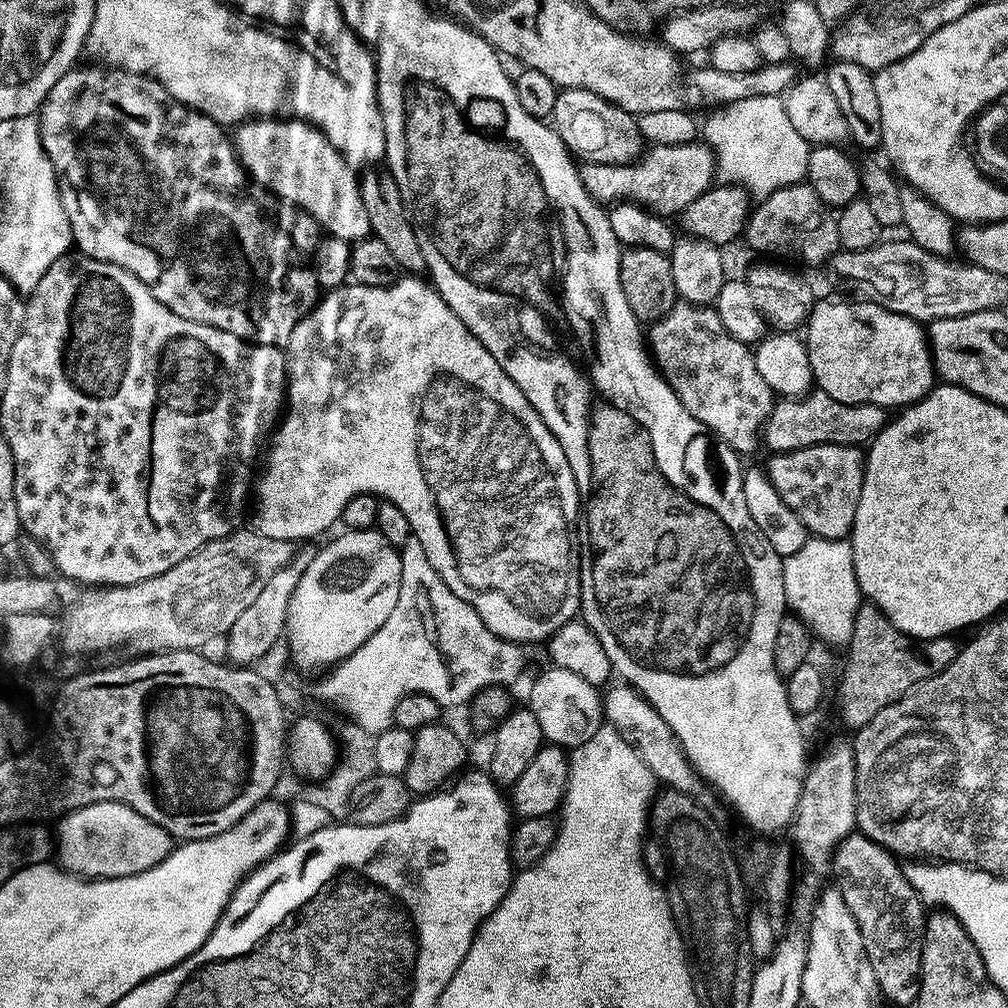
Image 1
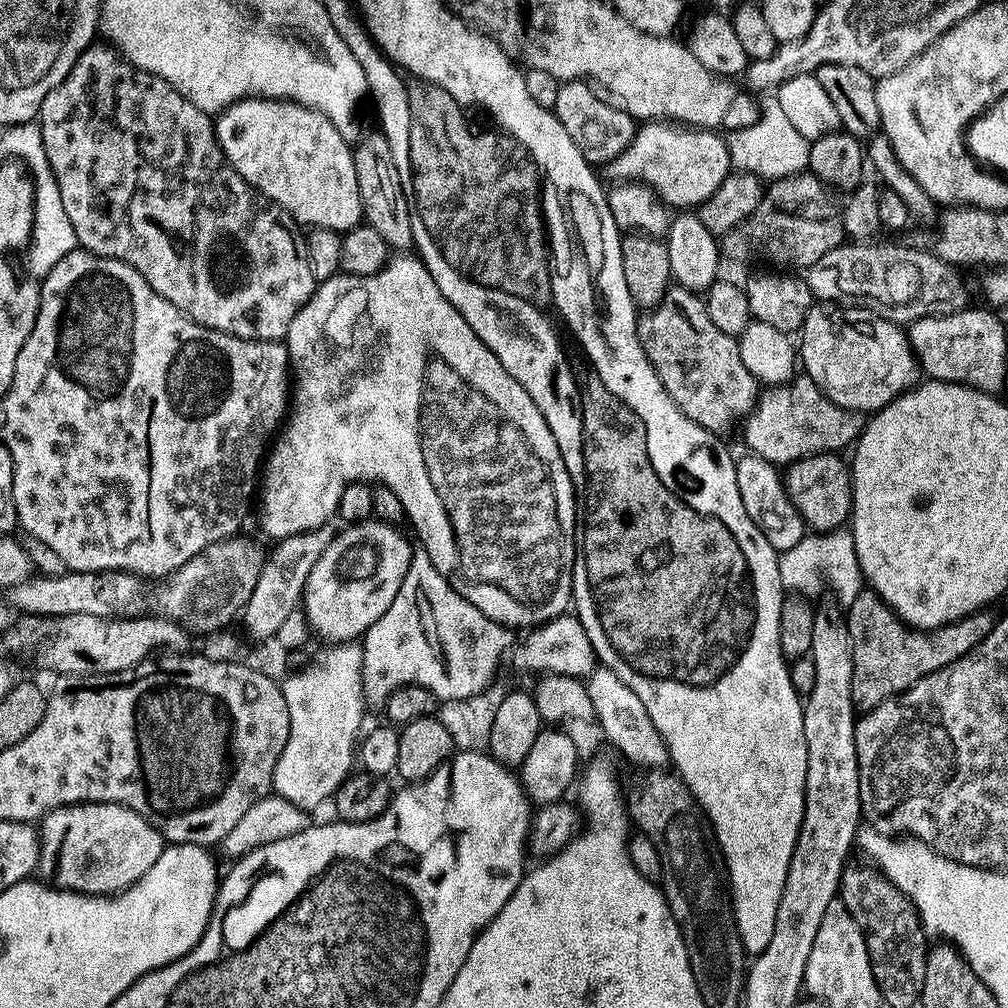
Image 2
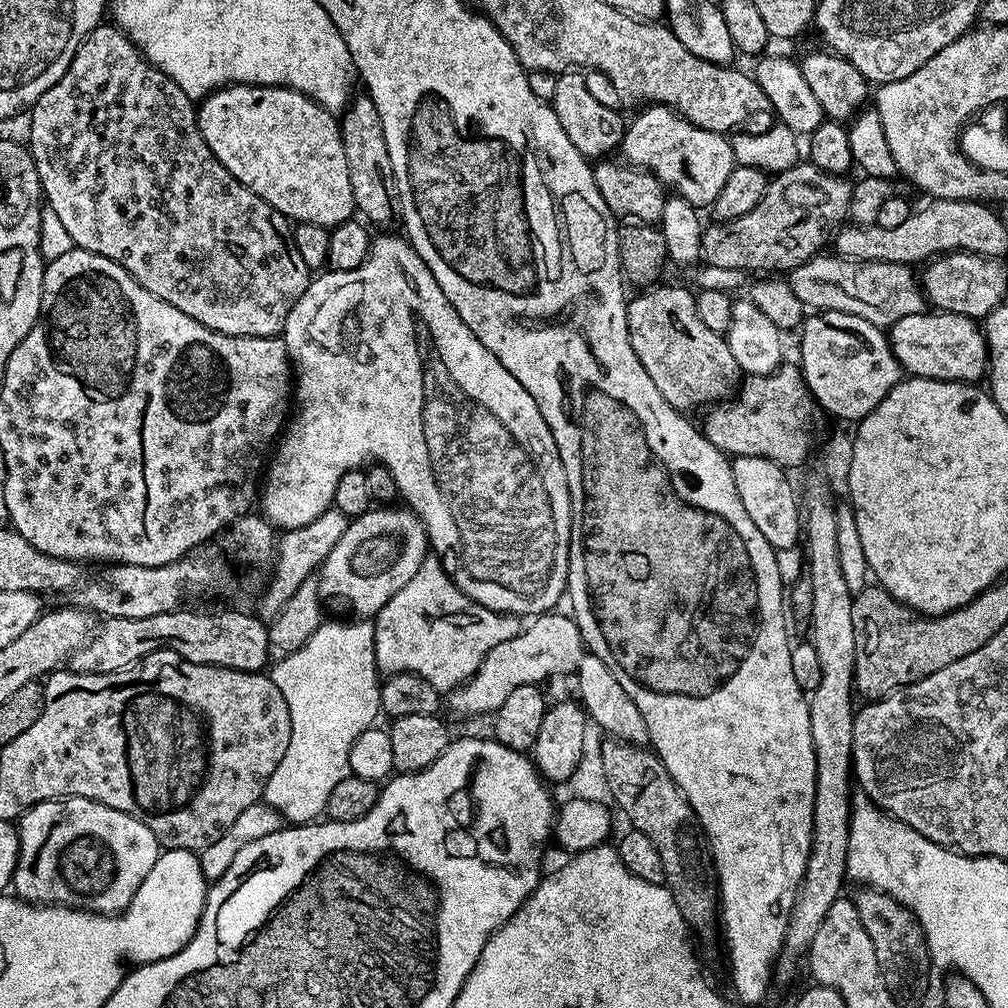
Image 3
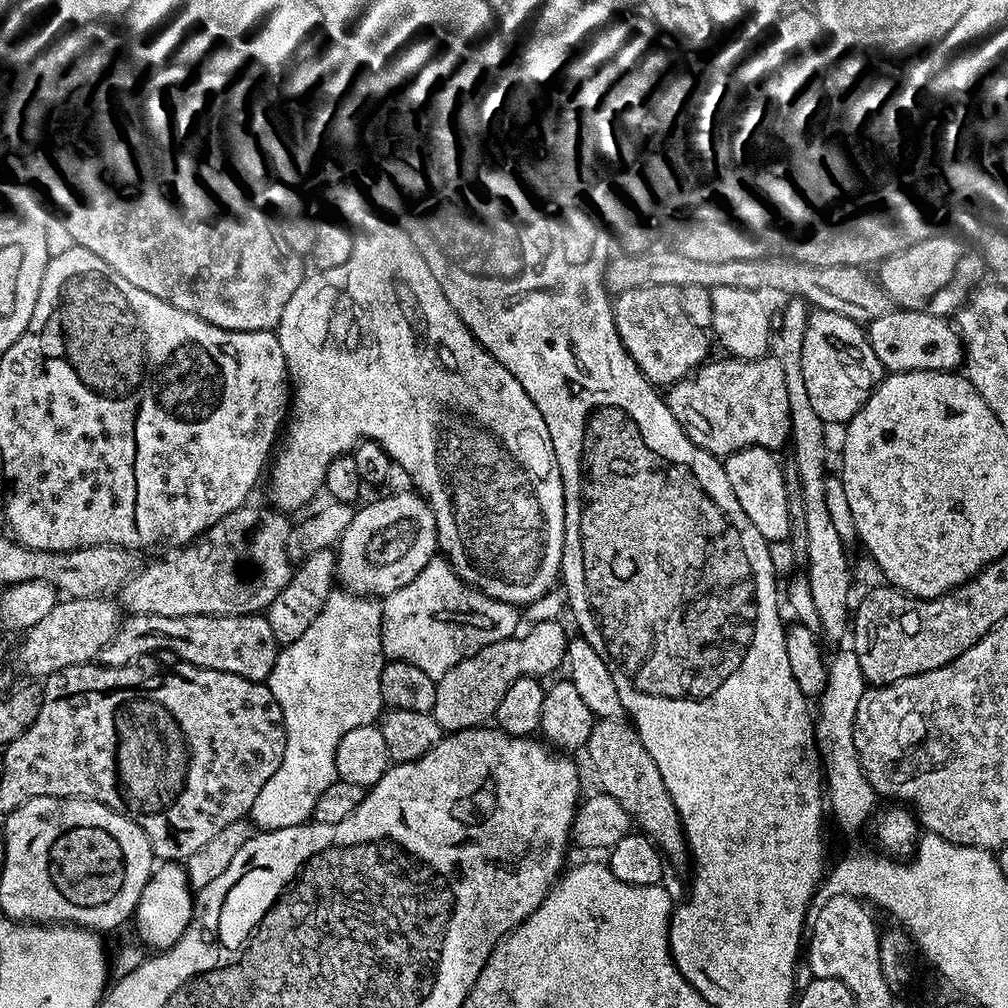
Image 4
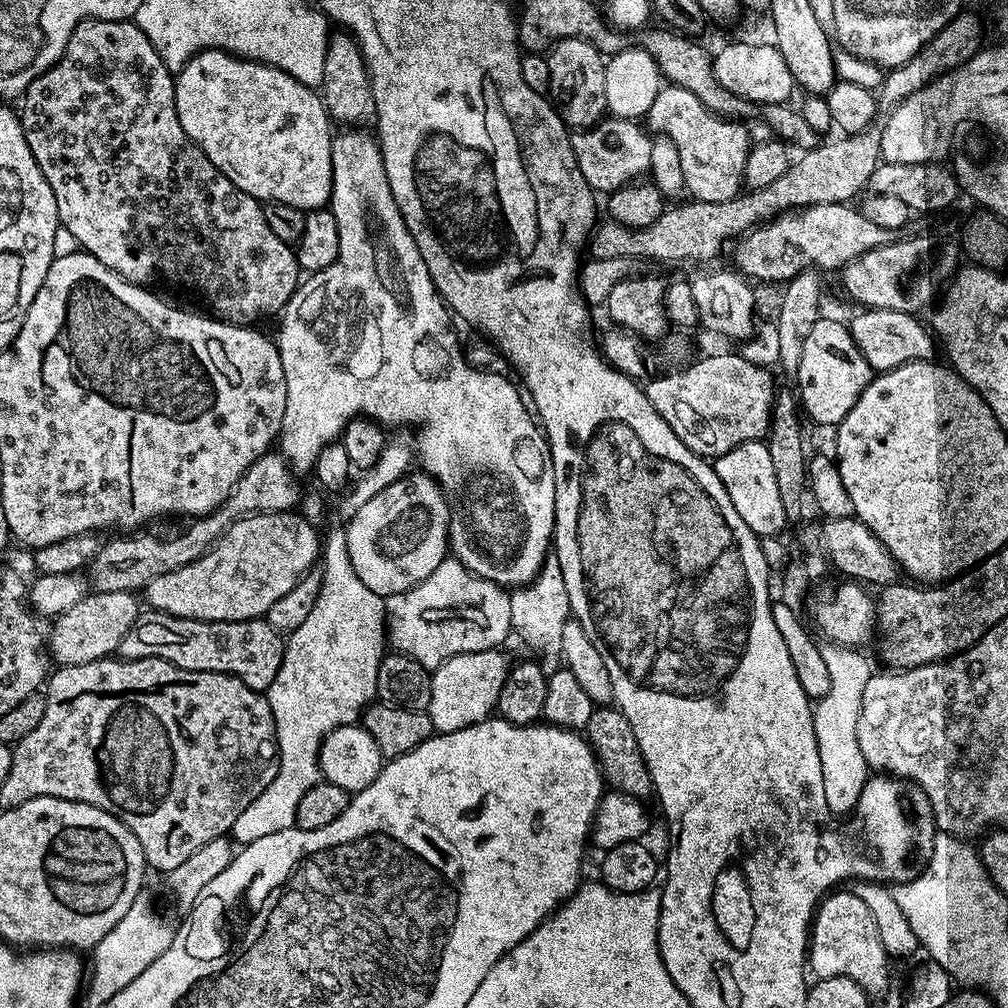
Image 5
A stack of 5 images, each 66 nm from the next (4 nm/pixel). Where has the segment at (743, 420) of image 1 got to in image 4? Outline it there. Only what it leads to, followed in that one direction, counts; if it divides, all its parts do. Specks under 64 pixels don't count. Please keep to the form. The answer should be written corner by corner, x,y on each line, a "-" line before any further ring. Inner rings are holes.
646,286
626,290
613,299
612,313
622,346
628,351
630,358
634,358
638,370
642,370
642,374
654,385
674,385
691,376
709,359
709,333
694,326
694,322
686,318
679,288

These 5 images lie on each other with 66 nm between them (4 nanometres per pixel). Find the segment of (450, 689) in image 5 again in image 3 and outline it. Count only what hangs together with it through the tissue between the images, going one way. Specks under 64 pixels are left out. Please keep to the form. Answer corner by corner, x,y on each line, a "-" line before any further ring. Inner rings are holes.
560,610
546,612
529,619
522,631
510,638
510,642
498,642
498,646
494,646
494,650
482,658
482,666
478,666
473,676
447,693
446,708
461,718
484,718
495,714
498,706
506,702
510,690
527,684
543,685
547,676
571,677
584,655
586,645
575,619
568,614
563,616

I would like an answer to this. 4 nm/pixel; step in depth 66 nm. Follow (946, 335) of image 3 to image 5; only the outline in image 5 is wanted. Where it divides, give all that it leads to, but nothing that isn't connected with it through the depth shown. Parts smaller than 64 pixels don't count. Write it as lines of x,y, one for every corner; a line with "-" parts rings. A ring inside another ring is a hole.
881,308
860,310
860,313
850,320
854,342
862,350
873,373
889,372
903,364
932,360
935,357
935,352
938,352
938,344
929,325
927,323
919,324
916,320
919,319
913,313
882,310

